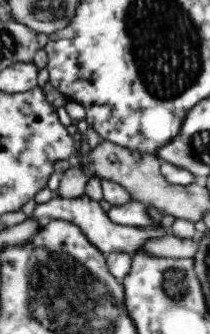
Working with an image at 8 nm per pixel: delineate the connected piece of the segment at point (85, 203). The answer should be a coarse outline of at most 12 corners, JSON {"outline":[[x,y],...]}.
{"outline":[[85,195],[36,204],[28,218],[63,218],[104,256],[135,255],[174,236],[169,225],[119,226]]}

